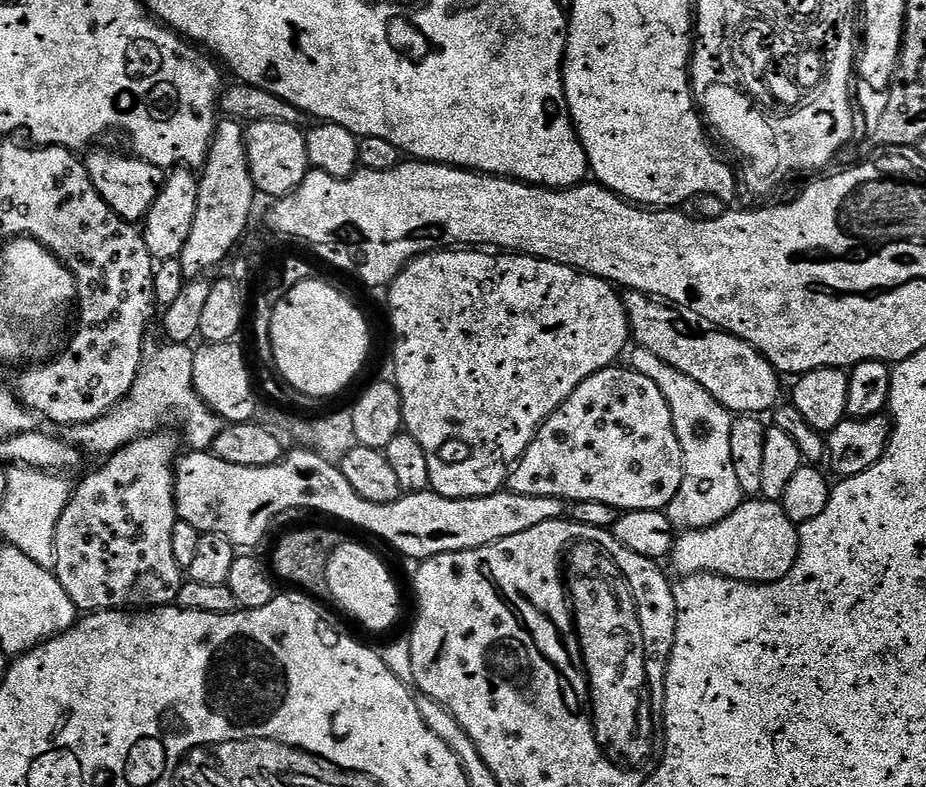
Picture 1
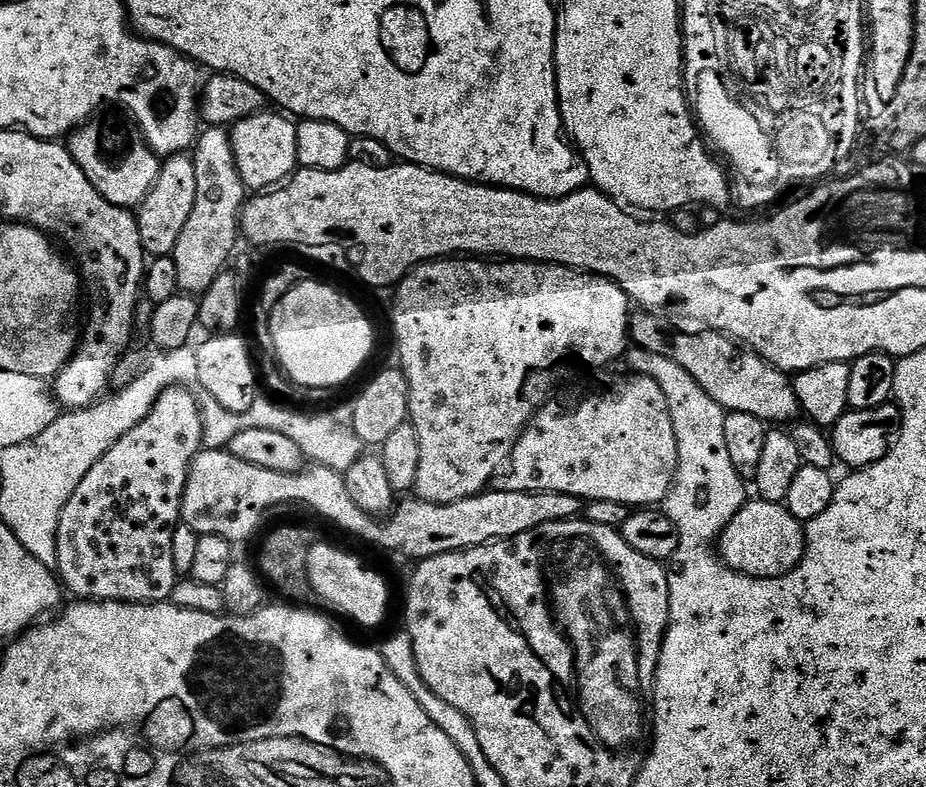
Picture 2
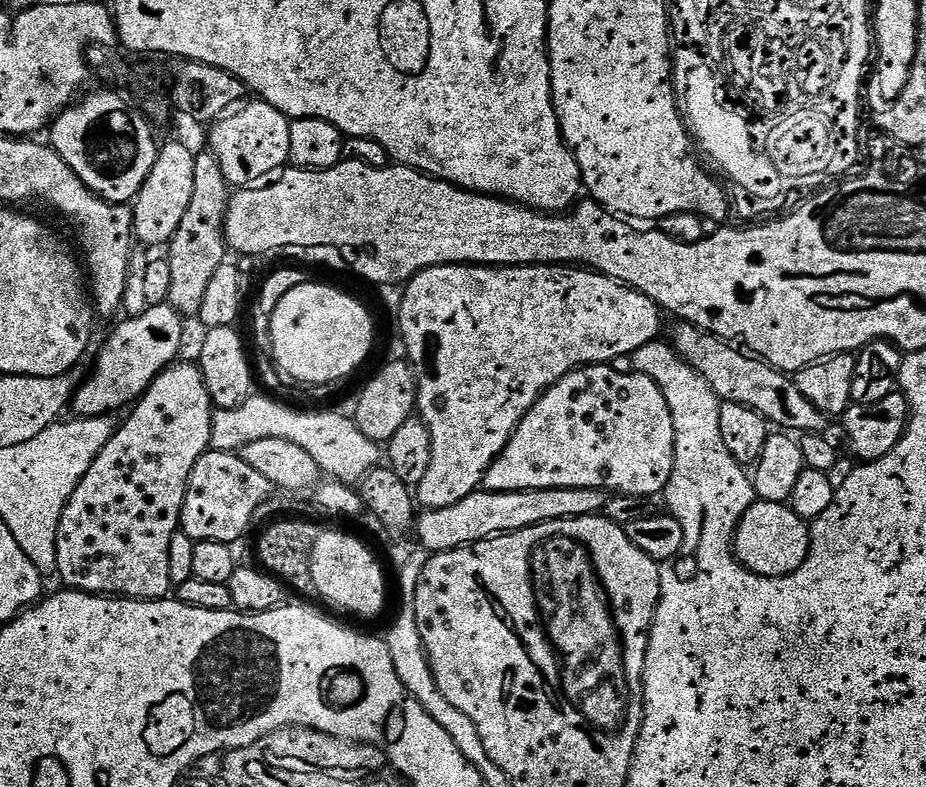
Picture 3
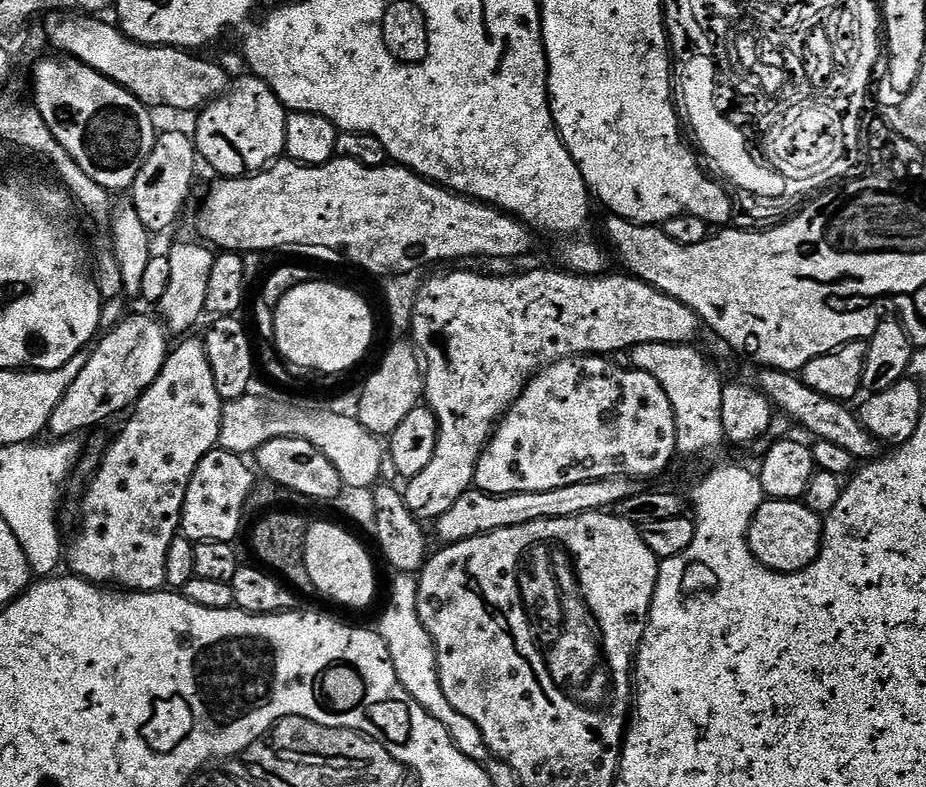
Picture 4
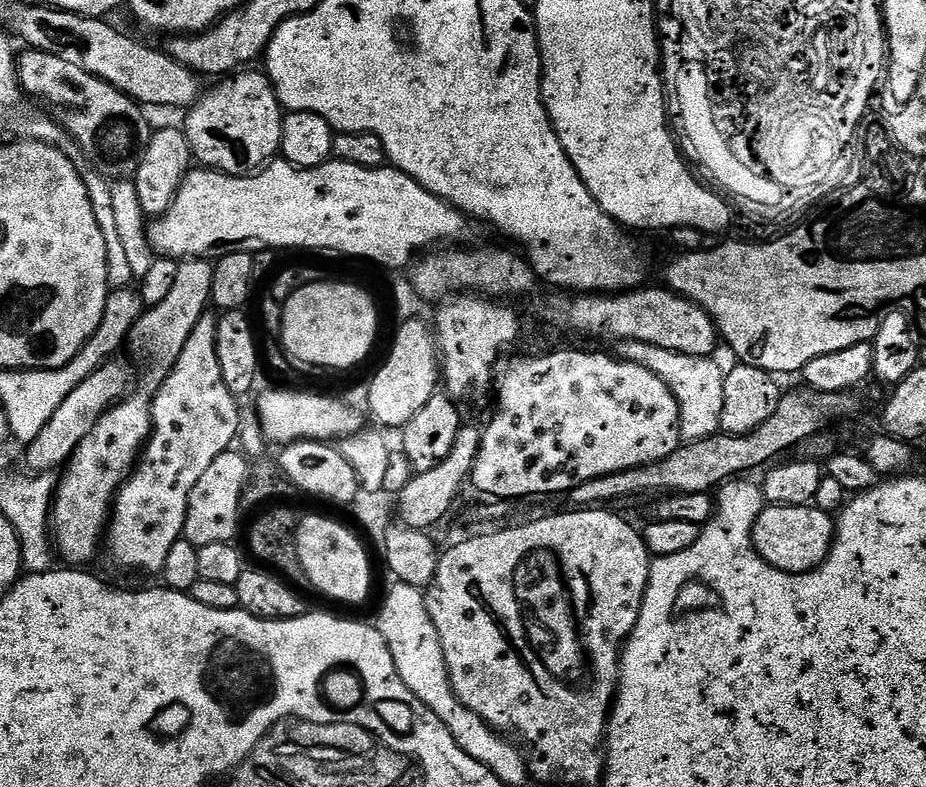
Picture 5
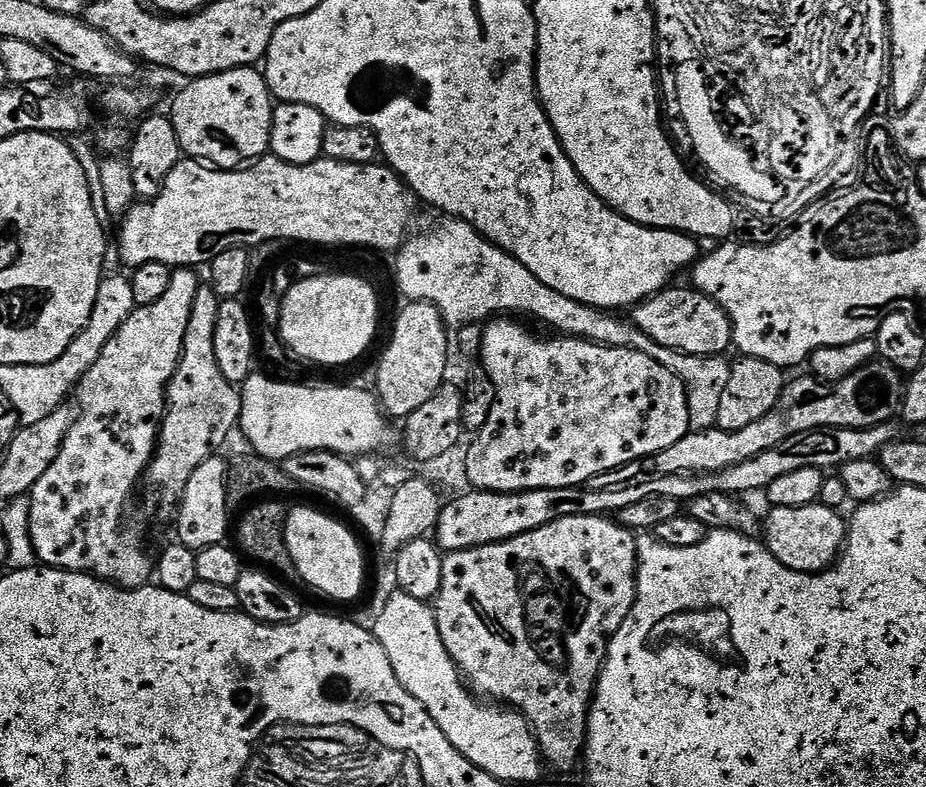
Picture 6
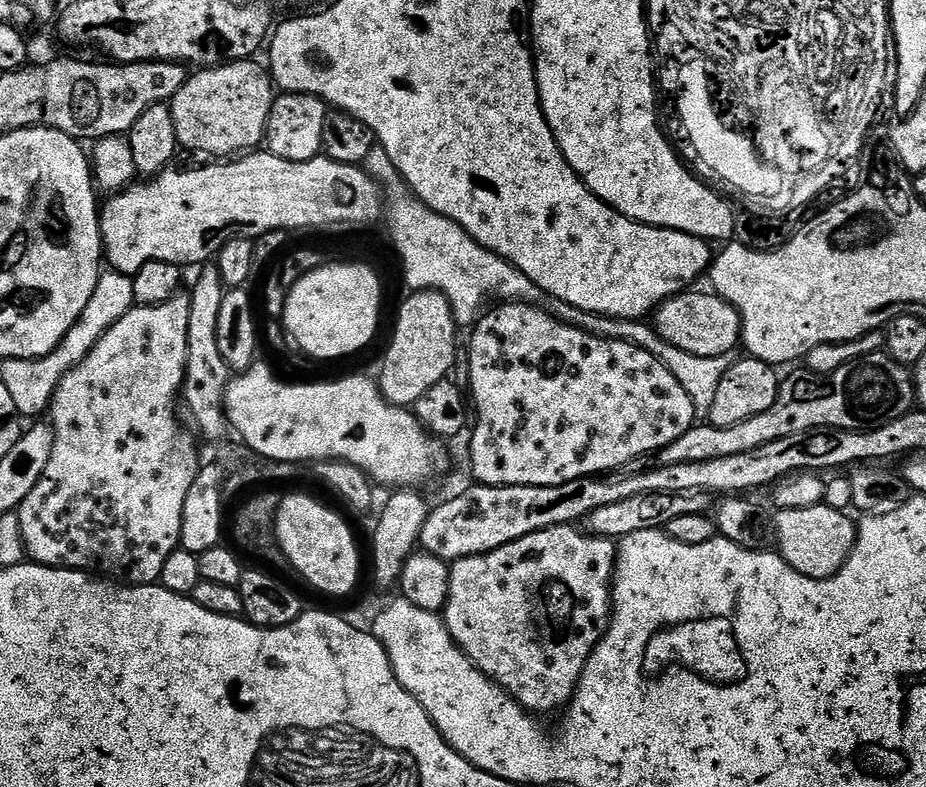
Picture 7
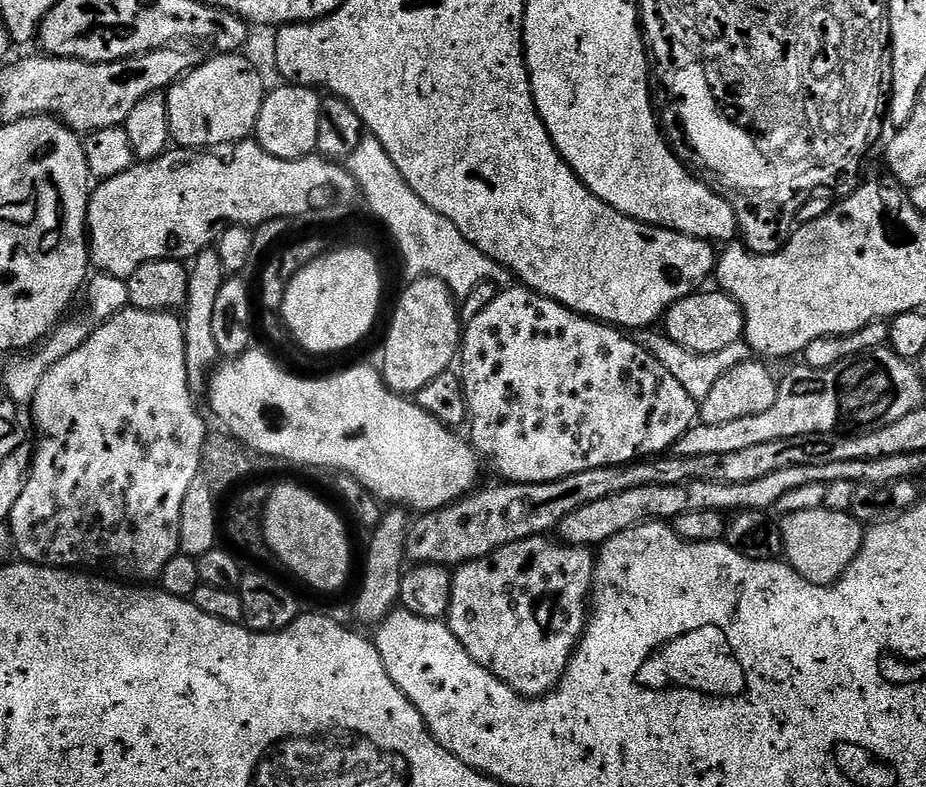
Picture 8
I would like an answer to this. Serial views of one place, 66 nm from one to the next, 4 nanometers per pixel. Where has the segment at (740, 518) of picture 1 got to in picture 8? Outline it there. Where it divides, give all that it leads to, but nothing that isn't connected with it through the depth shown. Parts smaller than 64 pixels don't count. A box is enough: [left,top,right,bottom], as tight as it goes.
[779,507,866,584]

